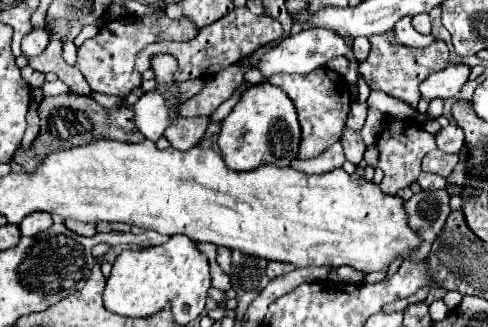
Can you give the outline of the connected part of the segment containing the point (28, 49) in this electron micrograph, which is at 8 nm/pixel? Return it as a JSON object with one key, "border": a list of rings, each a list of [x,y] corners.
{"border":[[[32,29],[24,39],[22,39],[22,53],[26,57],[34,57],[34,55],[40,55],[46,45],[50,41],[50,35],[44,31],[44,29]]]}

